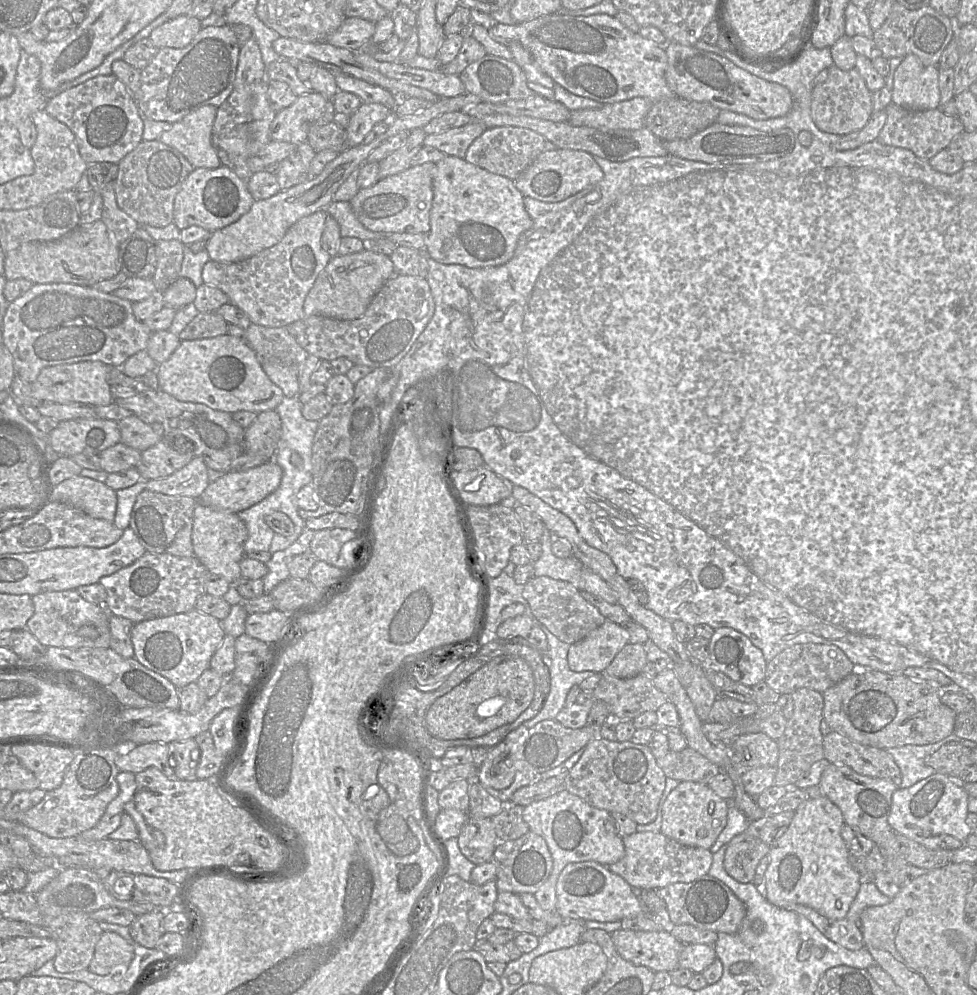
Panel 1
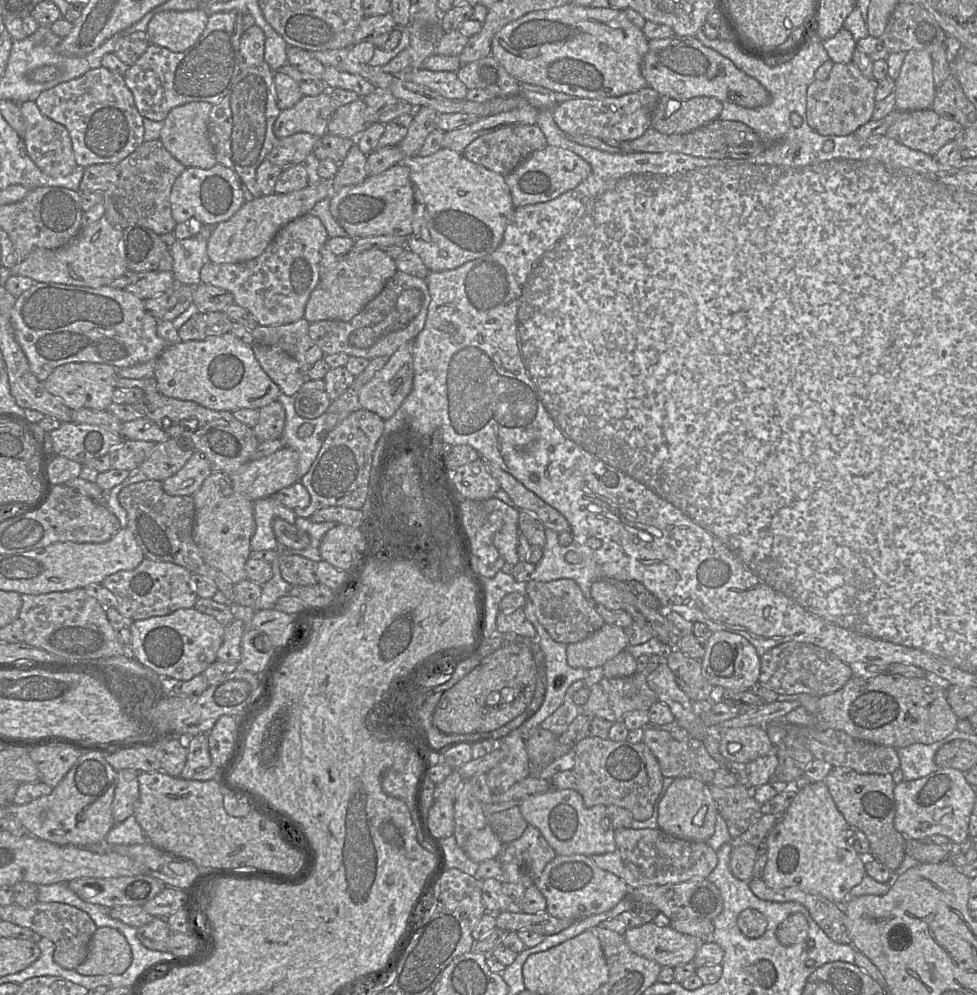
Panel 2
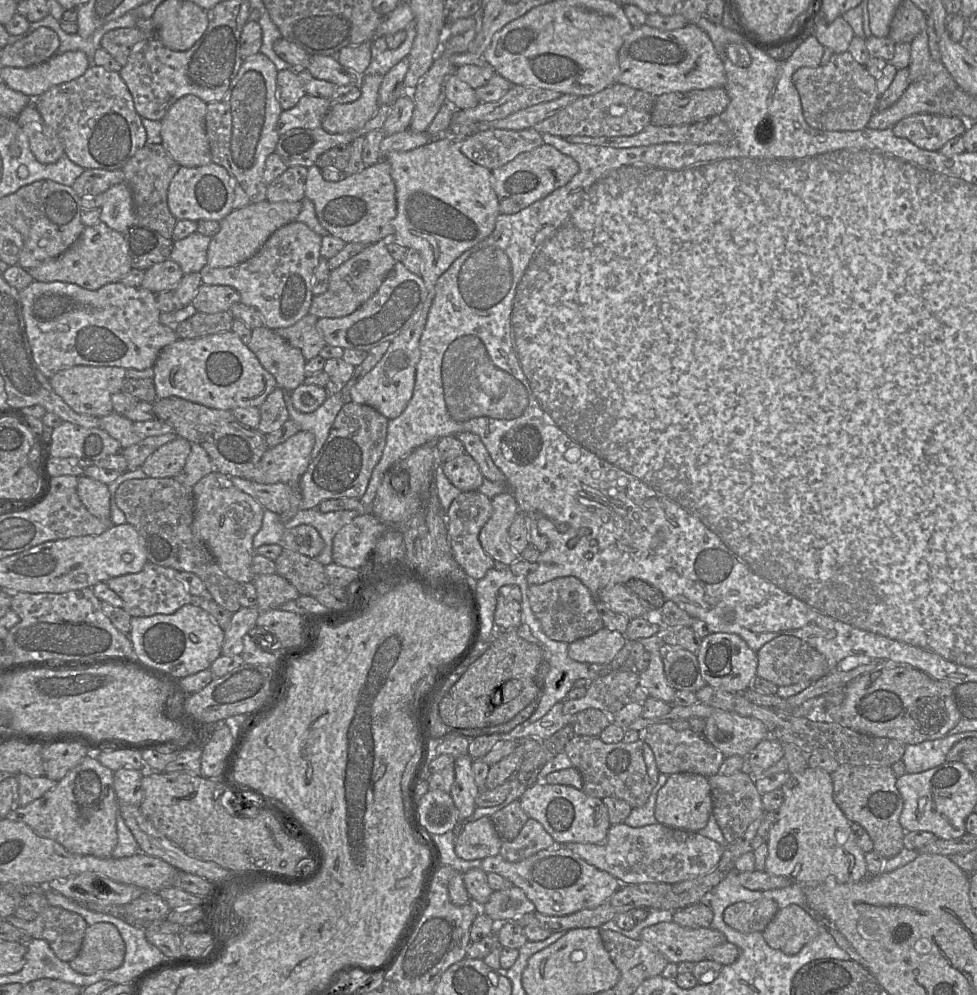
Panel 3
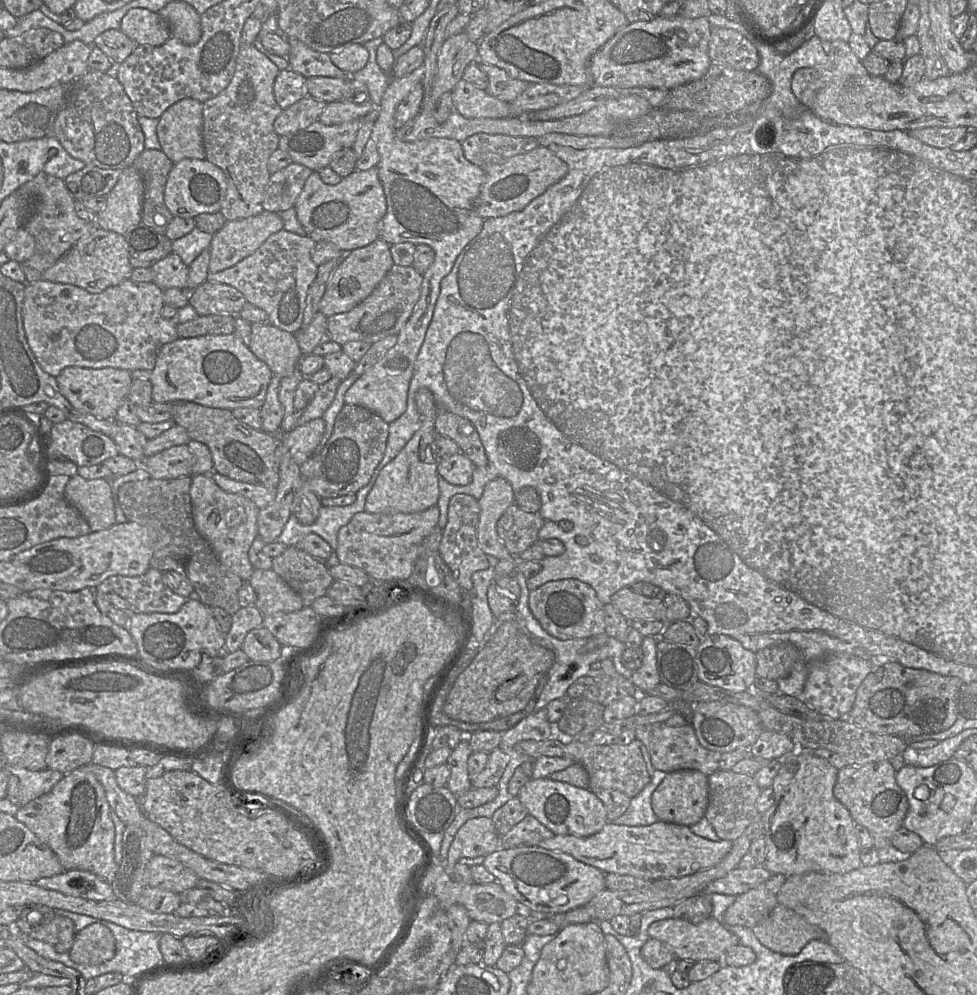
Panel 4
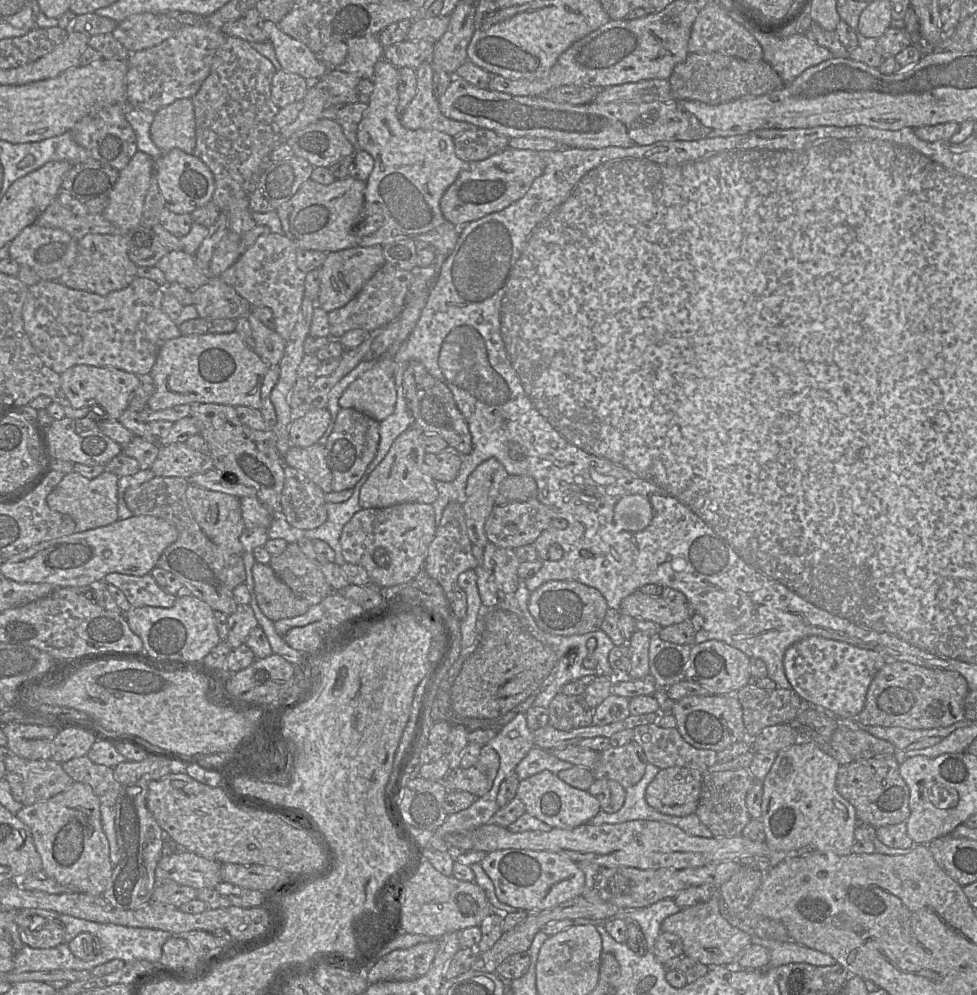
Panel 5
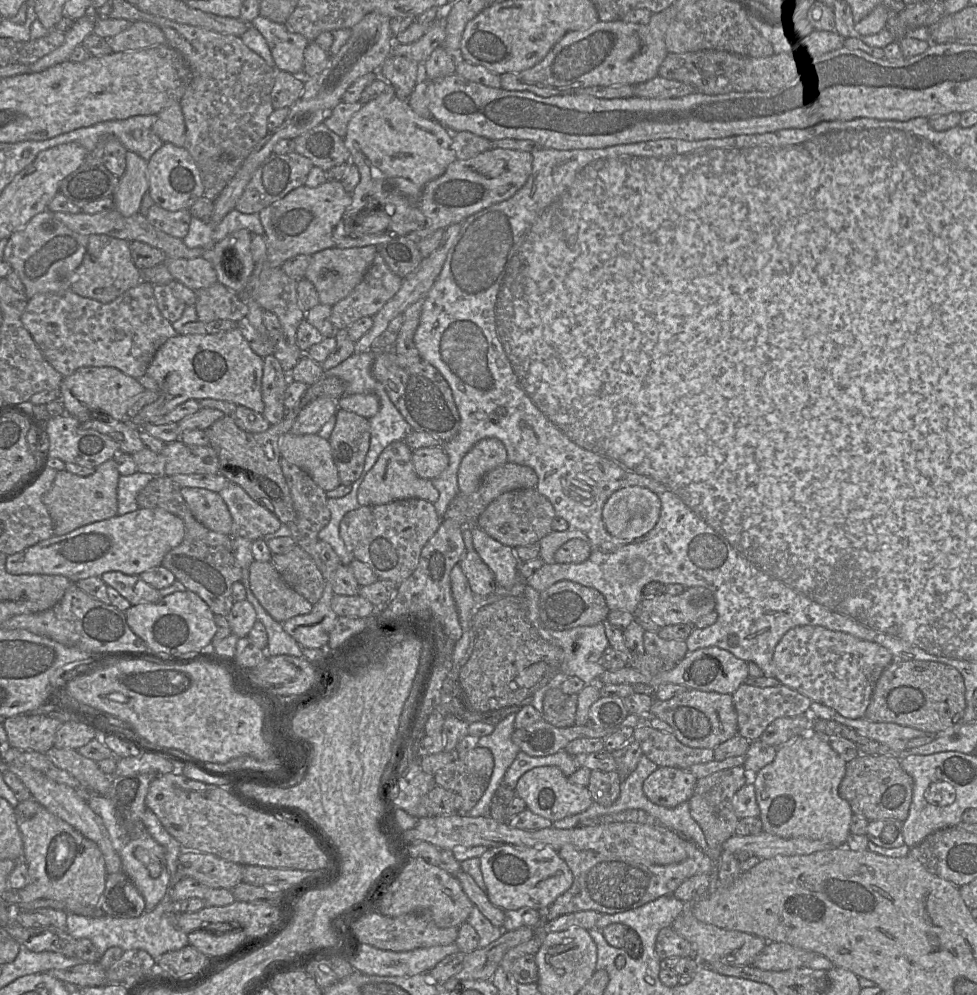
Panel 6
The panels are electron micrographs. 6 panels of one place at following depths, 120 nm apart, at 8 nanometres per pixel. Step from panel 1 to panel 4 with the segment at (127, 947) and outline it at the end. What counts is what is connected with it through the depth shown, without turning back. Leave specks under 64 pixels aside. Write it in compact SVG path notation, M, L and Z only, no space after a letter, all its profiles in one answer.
M94 923L76 933L69 951L72 961L85 965L99 965L111 960L116 953L116 941L111 930Z

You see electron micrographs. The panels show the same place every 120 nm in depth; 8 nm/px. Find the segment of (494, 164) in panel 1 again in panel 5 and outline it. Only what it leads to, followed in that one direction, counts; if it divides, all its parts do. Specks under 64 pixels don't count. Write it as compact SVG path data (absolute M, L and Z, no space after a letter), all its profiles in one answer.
M469 130L454 137L455 153L467 163L480 161L506 150L509 140L493 130Z

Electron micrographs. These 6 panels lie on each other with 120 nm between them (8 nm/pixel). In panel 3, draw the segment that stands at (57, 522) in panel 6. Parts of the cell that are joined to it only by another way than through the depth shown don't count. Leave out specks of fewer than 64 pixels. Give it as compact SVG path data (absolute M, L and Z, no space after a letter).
M86 475L78 477L77 494L90 514L99 519L110 519L108 485Z

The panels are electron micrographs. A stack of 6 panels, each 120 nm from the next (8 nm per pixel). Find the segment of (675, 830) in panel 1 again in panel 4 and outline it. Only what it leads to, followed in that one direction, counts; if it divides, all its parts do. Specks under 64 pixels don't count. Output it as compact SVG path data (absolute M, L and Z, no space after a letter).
M697 770L669 772L651 797L652 810L660 821L684 826L699 822L708 805L708 777Z

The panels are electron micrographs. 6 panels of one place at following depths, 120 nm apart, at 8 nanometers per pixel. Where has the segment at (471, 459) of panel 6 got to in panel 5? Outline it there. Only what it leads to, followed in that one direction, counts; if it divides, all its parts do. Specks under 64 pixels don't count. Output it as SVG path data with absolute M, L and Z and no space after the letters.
M496 458L479 464L468 476L466 501L462 504L469 539L472 544L484 548L488 541L486 521L496 506L496 498L508 472Z

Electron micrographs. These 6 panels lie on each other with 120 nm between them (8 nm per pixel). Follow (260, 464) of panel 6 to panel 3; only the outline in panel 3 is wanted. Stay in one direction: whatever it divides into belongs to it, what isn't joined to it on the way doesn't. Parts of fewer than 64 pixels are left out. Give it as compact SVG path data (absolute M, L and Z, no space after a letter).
M176 396L157 398L152 404L156 419L169 424L178 437L205 449L215 471L252 480L252 470L269 449L265 434L239 422L231 410L209 408Z

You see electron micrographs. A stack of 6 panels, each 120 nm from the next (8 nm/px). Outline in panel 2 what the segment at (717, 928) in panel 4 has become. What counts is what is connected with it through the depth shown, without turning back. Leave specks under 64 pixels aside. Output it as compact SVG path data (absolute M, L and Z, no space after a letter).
M652 922L627 928L623 937L635 954L657 962L662 967L690 963L703 939L676 931L670 925L658 926Z

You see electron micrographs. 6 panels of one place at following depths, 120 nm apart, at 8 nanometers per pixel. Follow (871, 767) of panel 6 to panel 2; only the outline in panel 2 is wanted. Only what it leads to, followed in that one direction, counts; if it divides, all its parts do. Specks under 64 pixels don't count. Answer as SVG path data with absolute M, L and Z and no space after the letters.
M835 766L827 774L824 782L848 825L865 834L872 857L891 871L897 870L906 854L905 836L894 826L896 801L892 774L858 773L849 767Z

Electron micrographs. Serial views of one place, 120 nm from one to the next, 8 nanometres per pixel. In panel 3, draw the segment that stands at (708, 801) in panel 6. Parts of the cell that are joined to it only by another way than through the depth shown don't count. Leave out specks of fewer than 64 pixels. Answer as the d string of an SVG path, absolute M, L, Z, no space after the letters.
M738 771L731 775L715 774L707 777L712 796L712 816L715 818L727 844L741 837L748 826L764 813L762 795L757 791L754 780L747 773Z

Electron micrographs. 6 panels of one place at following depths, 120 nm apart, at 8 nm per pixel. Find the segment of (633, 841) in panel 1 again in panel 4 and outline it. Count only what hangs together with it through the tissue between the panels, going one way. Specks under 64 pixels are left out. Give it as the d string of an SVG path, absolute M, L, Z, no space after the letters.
M658 821L648 826L627 826L607 822L597 833L579 837L554 835L539 842L539 847L556 852L564 852L576 860L593 866L604 874L629 875L647 880L682 878L717 865L731 850L730 840L712 841L694 834L688 826Z

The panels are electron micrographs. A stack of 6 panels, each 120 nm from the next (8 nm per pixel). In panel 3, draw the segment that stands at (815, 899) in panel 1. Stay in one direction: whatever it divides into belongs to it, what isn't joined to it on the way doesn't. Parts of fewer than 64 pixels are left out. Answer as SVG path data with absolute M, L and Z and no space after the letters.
M807 767L802 772L789 774L780 789L784 798L770 827L765 871L804 885L831 880L855 883L864 879L868 875L865 853L855 841L850 821L833 799L831 774L819 768Z

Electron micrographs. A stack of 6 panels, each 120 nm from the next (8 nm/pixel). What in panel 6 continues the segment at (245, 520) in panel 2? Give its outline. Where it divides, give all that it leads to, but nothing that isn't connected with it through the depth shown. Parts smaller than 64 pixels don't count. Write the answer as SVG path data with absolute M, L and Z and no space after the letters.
M181 488L193 516L209 530L230 536L232 517L219 493L204 488Z

